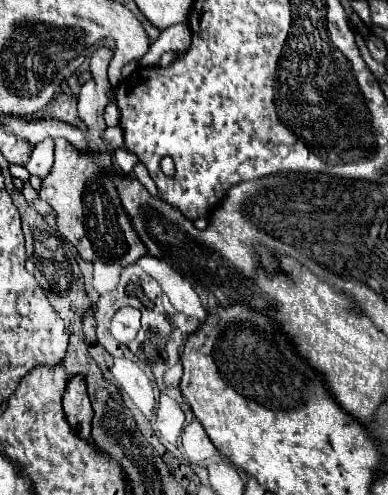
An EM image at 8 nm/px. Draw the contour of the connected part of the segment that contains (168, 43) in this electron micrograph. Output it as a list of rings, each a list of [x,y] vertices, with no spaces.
[[[176,24],[162,30],[158,40],[152,44],[152,48],[148,50],[148,54],[143,56],[142,64],[144,66],[152,66],[160,62],[160,56],[164,52],[182,52],[190,48],[190,28],[188,24]]]

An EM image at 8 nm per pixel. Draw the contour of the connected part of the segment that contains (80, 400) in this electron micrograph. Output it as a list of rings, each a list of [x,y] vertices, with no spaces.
[[[74,376],[68,386],[66,386],[66,392],[64,392],[64,414],[66,414],[66,420],[70,424],[72,430],[76,430],[76,434],[90,442],[94,446],[94,440],[90,436],[90,420],[92,420],[92,406],[90,406],[90,400],[88,400],[88,394],[86,394],[86,382],[82,376]]]

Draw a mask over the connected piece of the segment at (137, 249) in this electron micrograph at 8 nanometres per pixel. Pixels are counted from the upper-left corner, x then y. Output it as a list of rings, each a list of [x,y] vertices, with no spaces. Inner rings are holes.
[[[102,46],[90,58],[92,78],[80,88],[78,96],[78,114],[86,124],[86,142],[88,150],[76,150],[64,138],[56,140],[56,160],[52,172],[42,180],[40,198],[48,202],[58,220],[58,230],[70,240],[84,260],[102,260],[102,262],[120,262],[122,266],[134,264],[140,256],[146,254],[144,244],[140,242],[136,230],[132,230],[132,222],[124,208],[120,206],[118,190],[114,184],[114,162],[108,146],[102,140],[102,132],[106,130],[102,112],[108,104],[108,90],[112,88],[108,80],[108,64],[112,60],[112,50]]]

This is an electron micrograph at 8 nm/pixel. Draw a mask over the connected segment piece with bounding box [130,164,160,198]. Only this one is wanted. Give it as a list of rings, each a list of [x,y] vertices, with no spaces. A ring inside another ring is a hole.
[[[138,164],[138,166],[134,166],[134,170],[132,170],[130,178],[138,180],[142,186],[146,186],[146,190],[150,190],[150,194],[152,194],[152,196],[156,196],[156,198],[160,196],[160,194],[158,194],[158,188],[156,188],[154,180],[148,176],[148,170],[146,170],[146,166],[144,166],[144,164]]]

